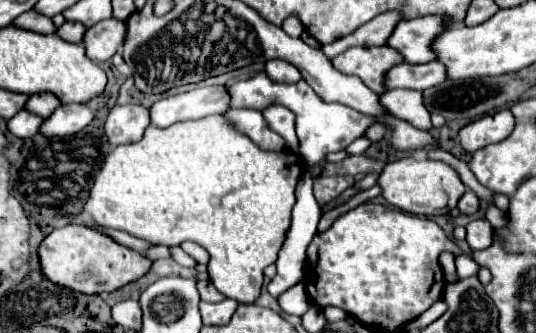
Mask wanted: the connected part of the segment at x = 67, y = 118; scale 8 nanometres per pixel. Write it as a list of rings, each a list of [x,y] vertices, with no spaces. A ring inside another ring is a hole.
[[[70,103],[70,107],[58,107],[50,117],[40,125],[40,135],[44,137],[66,137],[78,133],[94,119],[94,111],[88,105],[78,107],[78,103]]]

